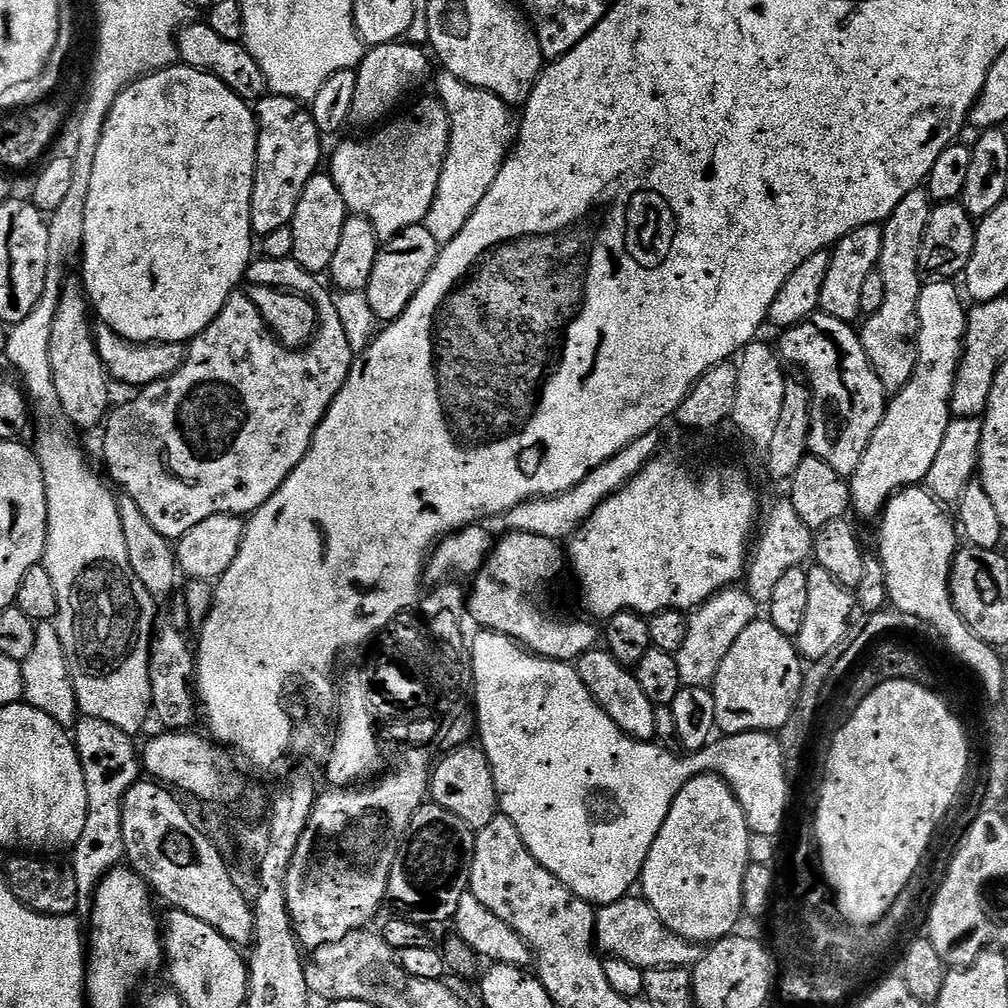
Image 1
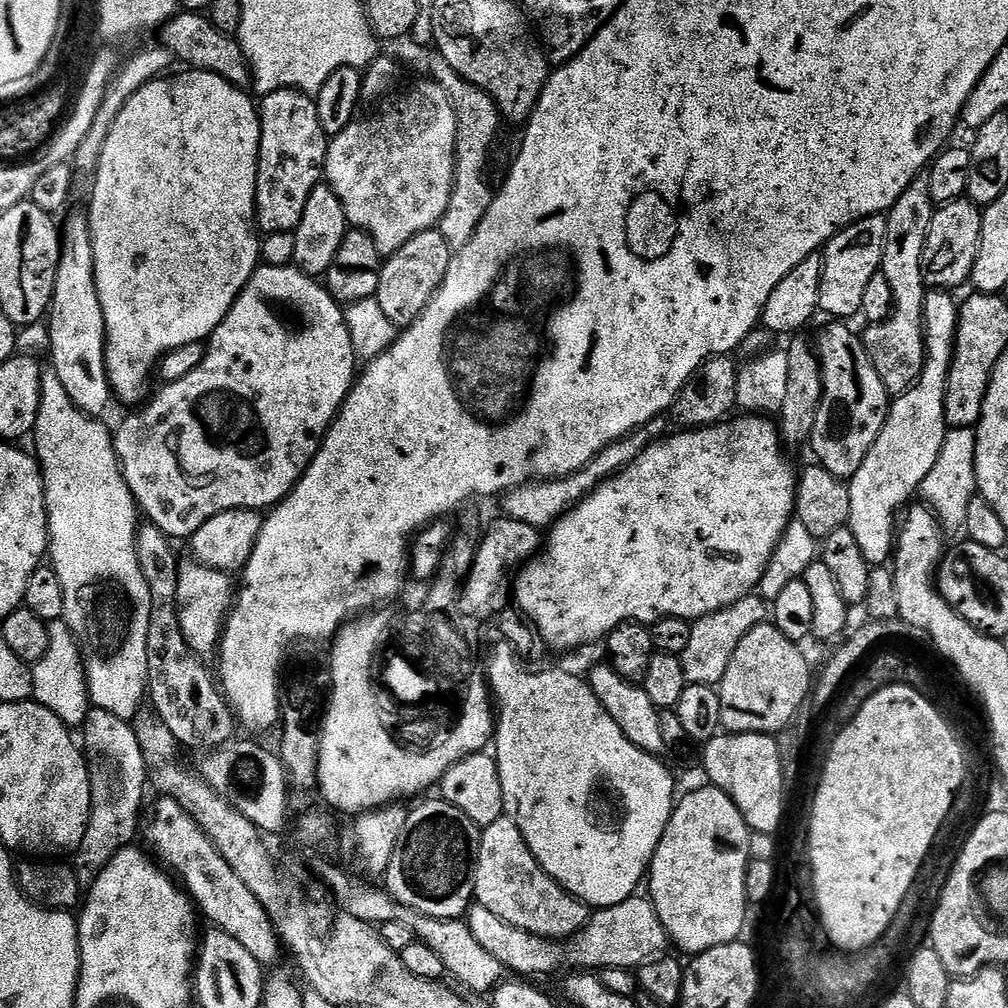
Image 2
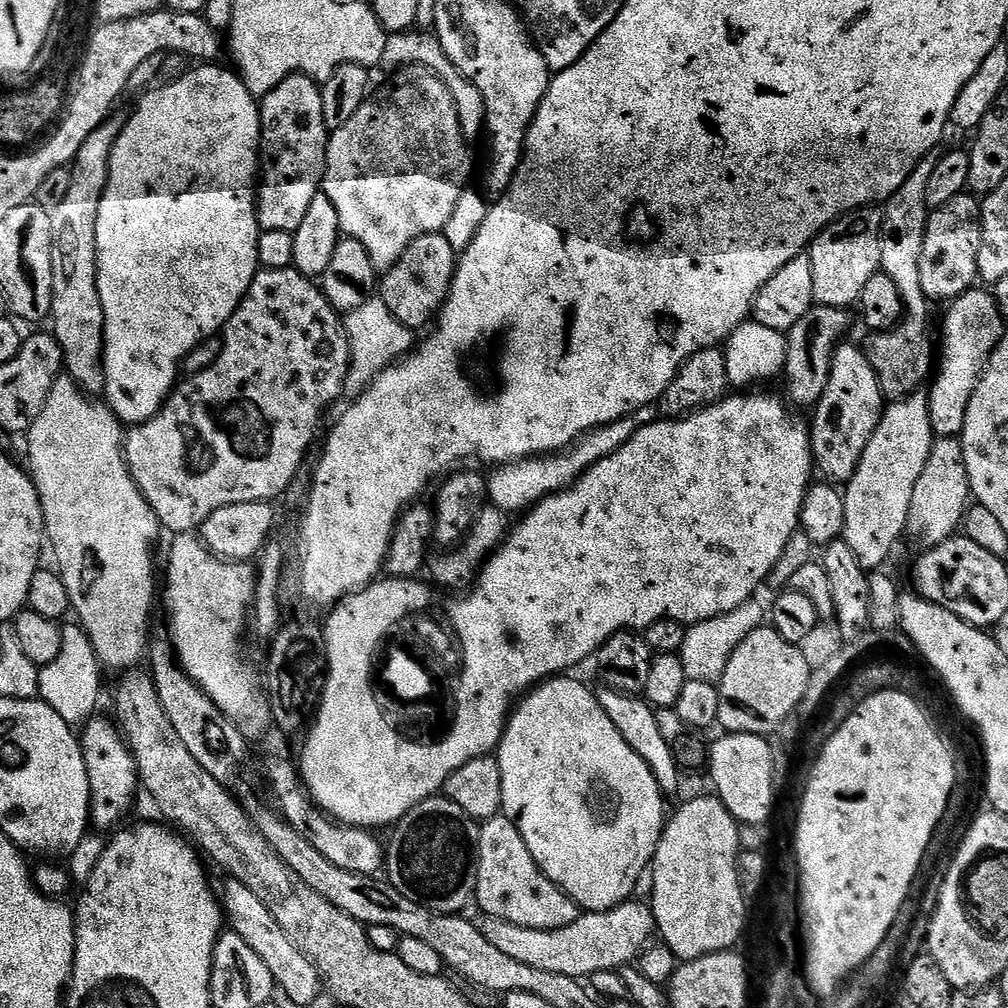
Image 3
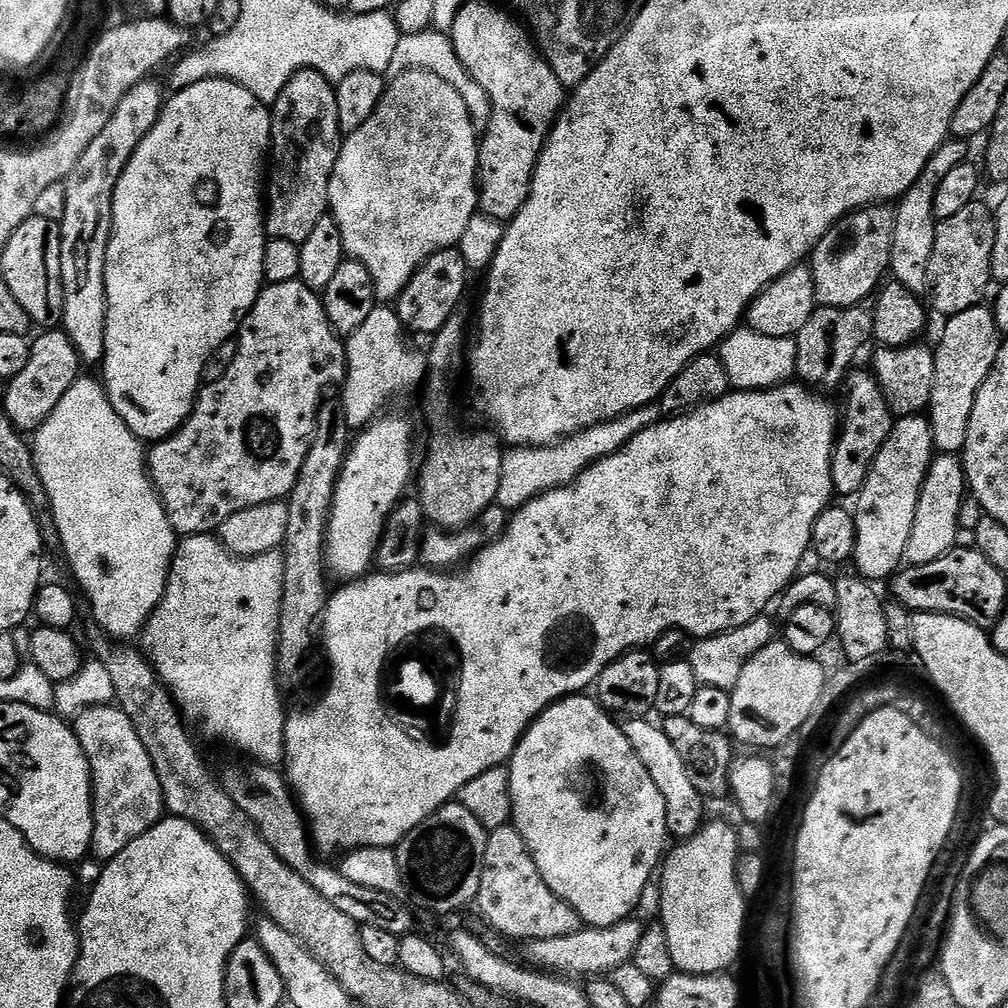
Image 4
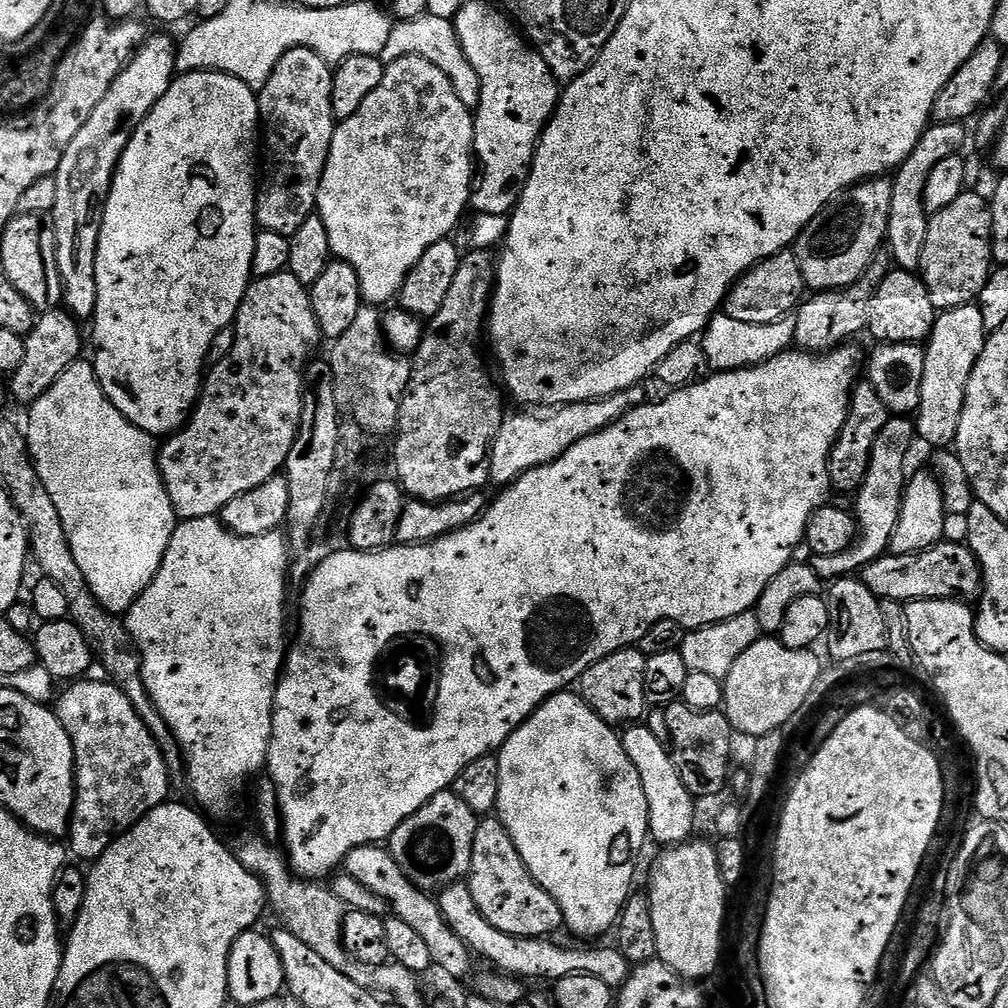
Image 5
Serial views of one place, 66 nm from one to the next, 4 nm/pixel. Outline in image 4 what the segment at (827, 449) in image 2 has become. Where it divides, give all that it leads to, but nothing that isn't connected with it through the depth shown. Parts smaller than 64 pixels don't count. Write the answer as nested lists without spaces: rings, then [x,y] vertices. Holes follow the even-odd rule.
[[[868,370],[856,371],[849,371],[843,385],[848,397],[844,400],[844,408],[842,404],[842,423],[832,446],[832,486],[839,495],[841,492],[848,498],[855,497],[866,482],[866,474],[870,470],[872,459],[878,454],[894,423],[894,413],[888,407],[876,377]]]

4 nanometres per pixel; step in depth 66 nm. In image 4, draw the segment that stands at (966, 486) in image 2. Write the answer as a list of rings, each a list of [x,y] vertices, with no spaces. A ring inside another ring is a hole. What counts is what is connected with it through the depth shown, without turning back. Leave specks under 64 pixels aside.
[[[936,454],[918,494],[918,506],[914,510],[914,524],[910,526],[910,536],[906,538],[904,560],[909,565],[939,560],[958,544],[956,539],[956,519],[960,516],[960,504],[956,501],[956,488],[964,488],[964,465],[956,454]]]

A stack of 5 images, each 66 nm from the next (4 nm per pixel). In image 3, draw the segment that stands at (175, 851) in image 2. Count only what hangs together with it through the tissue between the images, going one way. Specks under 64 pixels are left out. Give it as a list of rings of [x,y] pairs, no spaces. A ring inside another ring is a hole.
[[[229,879],[227,883],[224,896],[222,892],[222,907],[227,927],[238,933],[242,942],[246,942],[246,946],[250,946],[250,950],[254,950],[254,954],[258,954],[258,958],[266,962],[266,970],[270,970],[277,989],[288,995],[290,1003],[314,1003],[319,998],[320,992],[322,996],[322,981],[312,961],[292,943],[292,940],[282,930],[282,926],[274,922],[274,914],[270,914],[270,910],[266,910],[266,906],[262,906],[257,896],[250,894],[250,890],[242,886],[242,882]]]

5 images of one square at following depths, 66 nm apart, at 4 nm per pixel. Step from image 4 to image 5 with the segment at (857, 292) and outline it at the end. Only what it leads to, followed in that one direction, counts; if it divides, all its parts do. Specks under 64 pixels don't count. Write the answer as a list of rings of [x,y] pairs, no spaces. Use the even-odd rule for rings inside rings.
[[[869,178],[859,184],[841,192],[824,211],[817,214],[814,219],[802,230],[796,239],[794,253],[800,263],[800,276],[812,287],[813,293],[833,292],[836,288],[848,288],[860,279],[865,270],[871,266],[872,259],[881,251],[888,235],[890,222],[890,198],[892,197],[892,180],[888,178]]]

